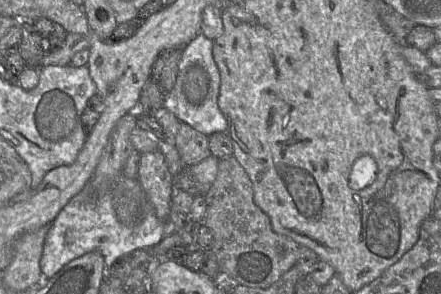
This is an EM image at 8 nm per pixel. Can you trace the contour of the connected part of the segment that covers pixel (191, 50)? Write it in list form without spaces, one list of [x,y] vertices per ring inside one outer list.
[[[202,33],[183,48],[175,85],[170,94],[165,95],[164,105],[180,122],[188,124],[206,136],[215,132],[226,132],[228,127],[218,107],[220,73],[212,49],[213,41]]]

